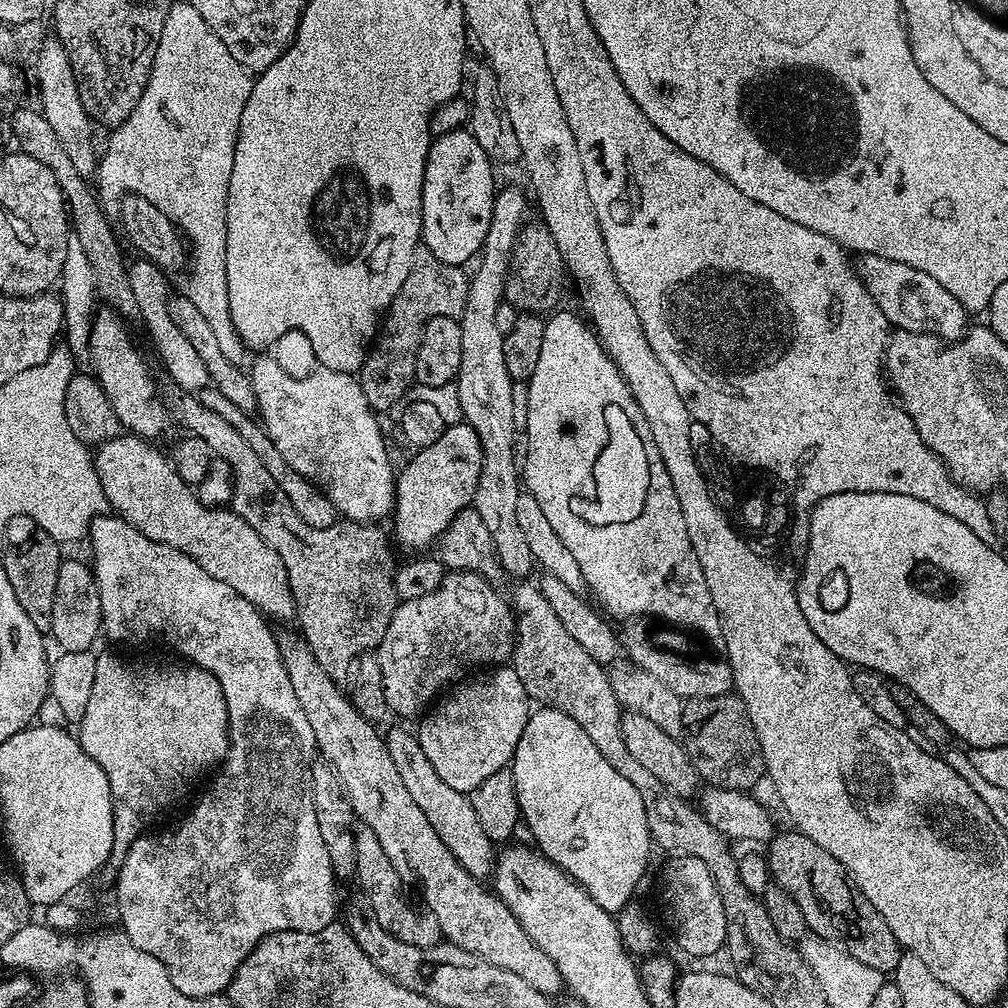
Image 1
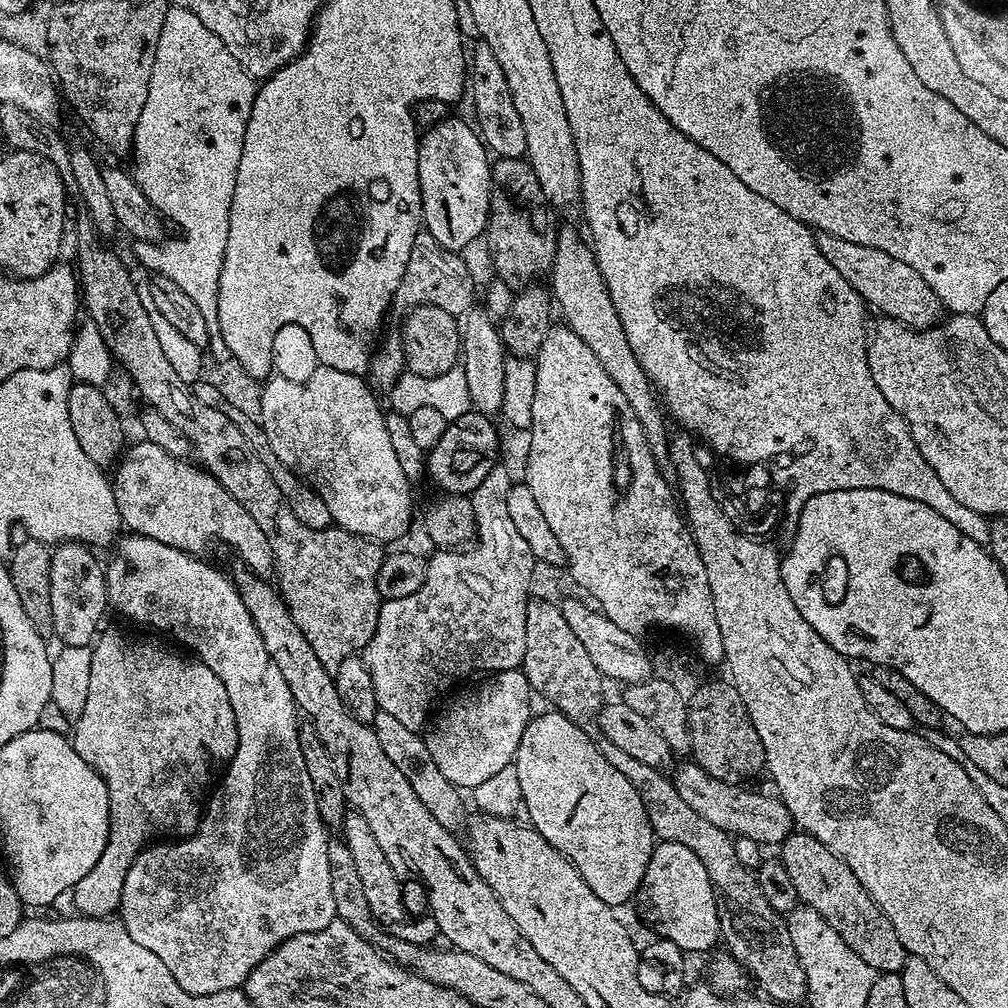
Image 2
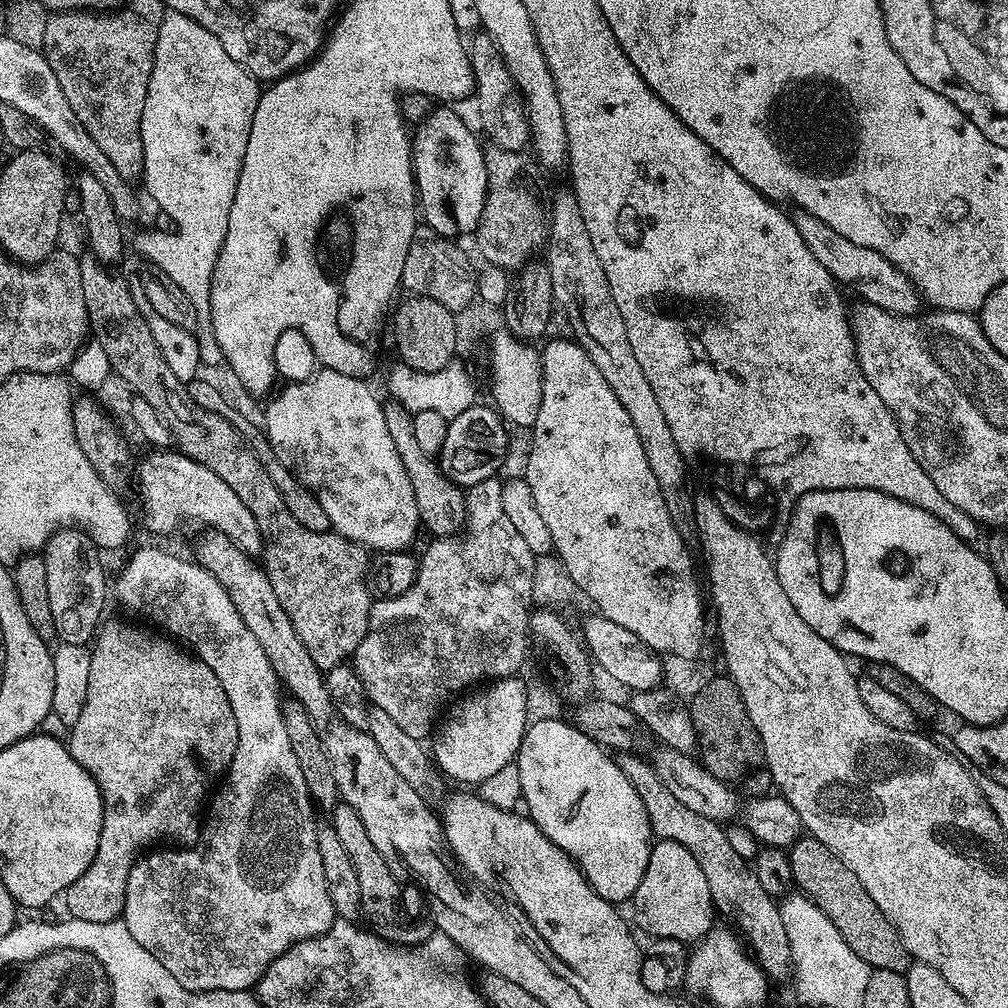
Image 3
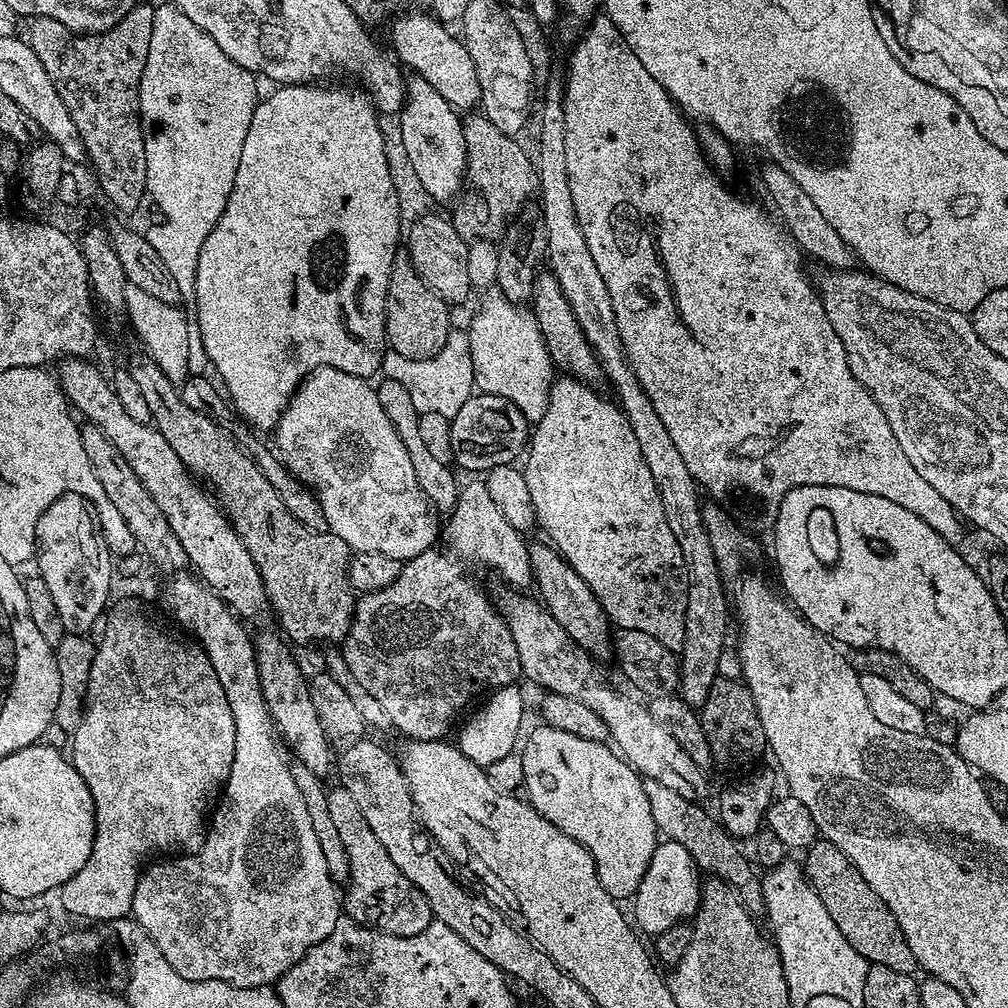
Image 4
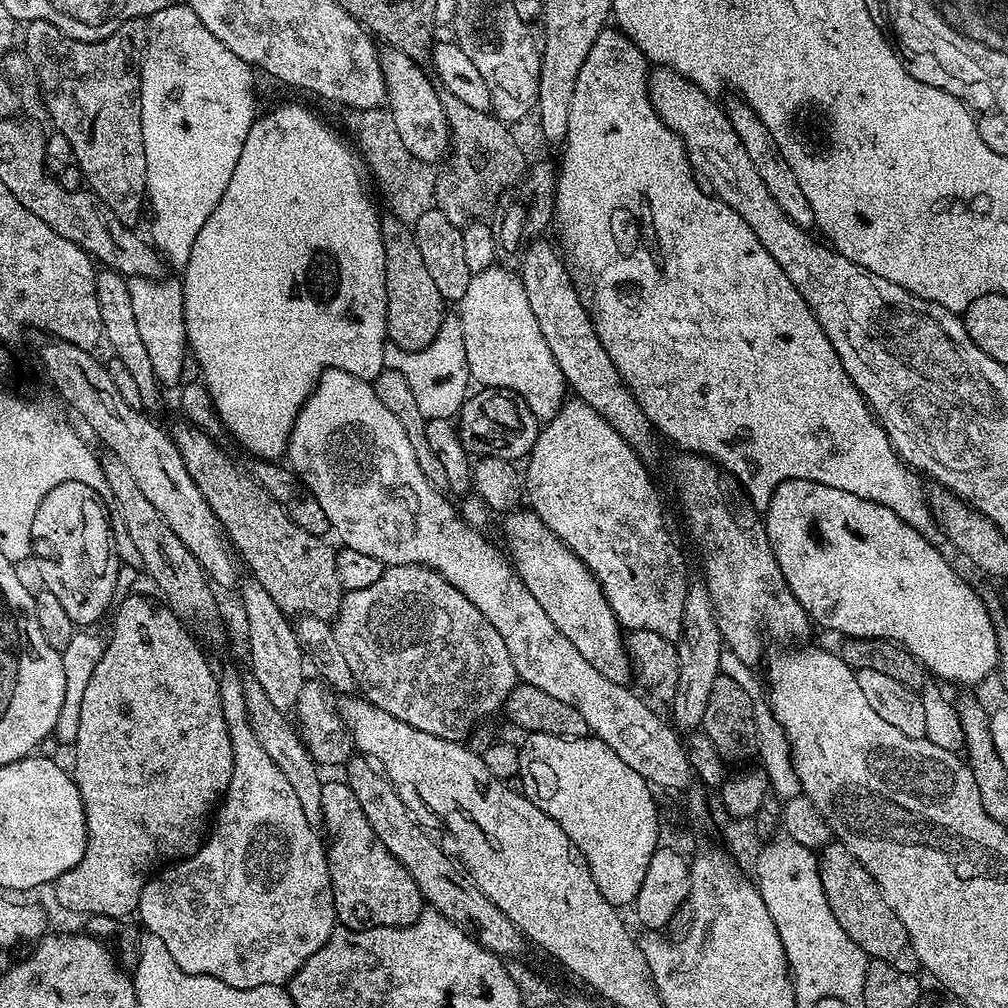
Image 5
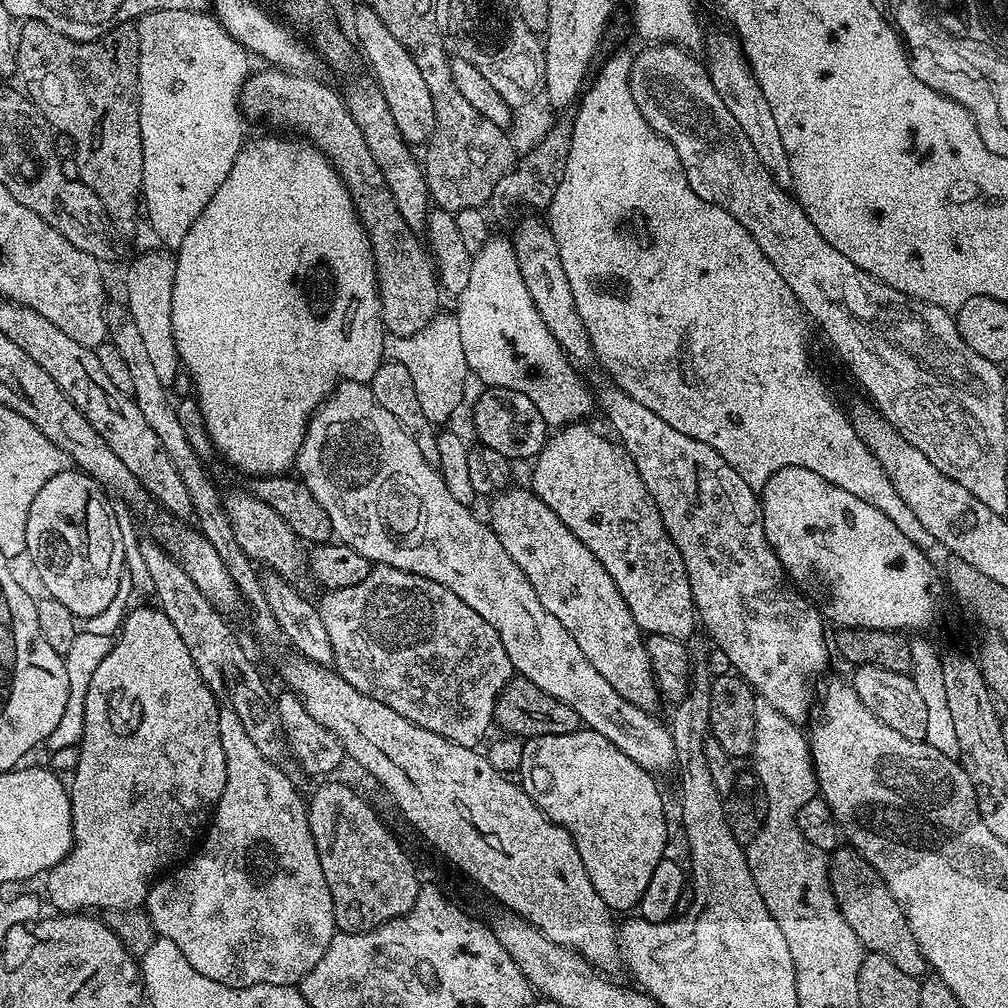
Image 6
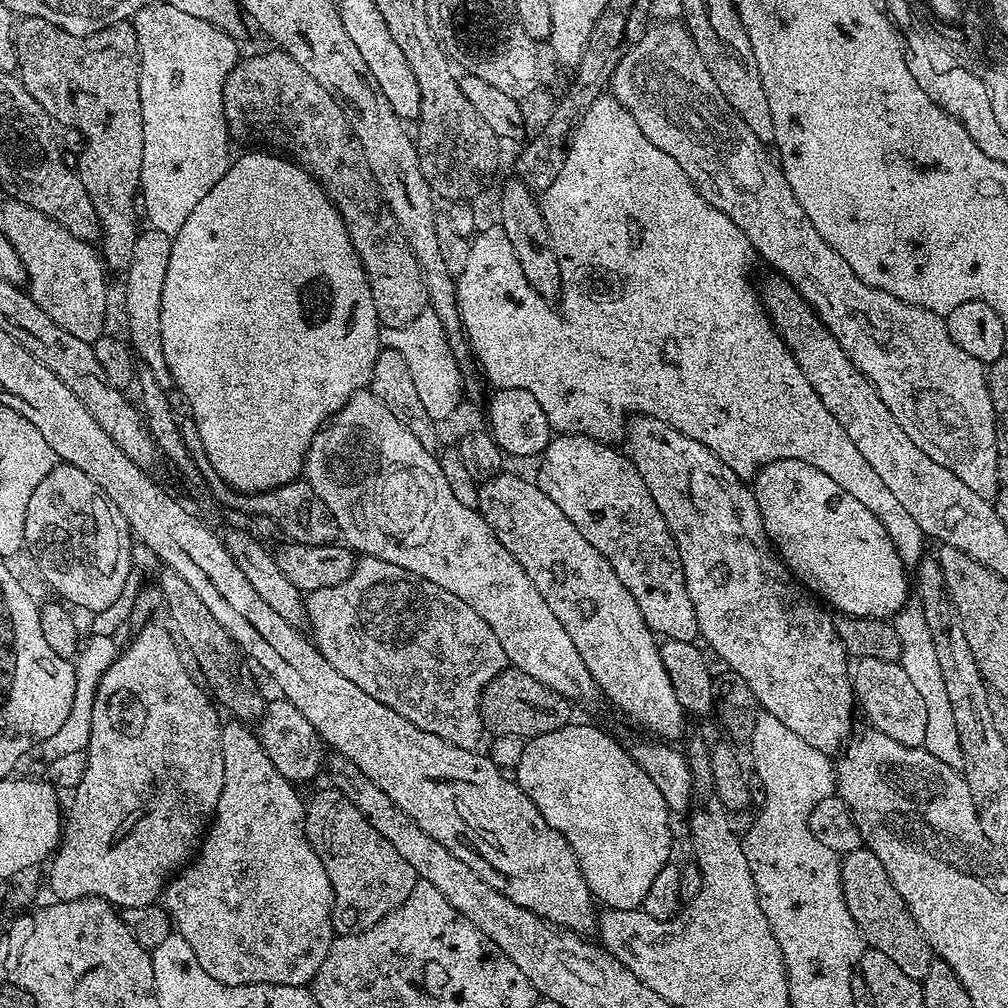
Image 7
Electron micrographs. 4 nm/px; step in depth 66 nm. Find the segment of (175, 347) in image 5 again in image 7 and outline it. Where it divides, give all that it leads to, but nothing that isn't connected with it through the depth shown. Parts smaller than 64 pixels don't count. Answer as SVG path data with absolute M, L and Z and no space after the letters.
M151 226L145 229L145 232L143 229L137 235L134 242L134 258L123 277L124 312L128 315L127 339L135 359L148 368L150 374L154 374L158 386L168 390L173 387L173 382L170 370L166 366L166 354L162 354L162 286L166 283L166 270L170 266L172 237Z

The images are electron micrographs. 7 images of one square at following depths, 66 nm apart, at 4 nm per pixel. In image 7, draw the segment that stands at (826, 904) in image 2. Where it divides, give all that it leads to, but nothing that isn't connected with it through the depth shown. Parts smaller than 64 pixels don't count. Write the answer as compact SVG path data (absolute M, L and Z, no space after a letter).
M862 846L858 850L843 853L840 861L840 881L846 910L850 910L850 918L854 918L865 945L886 954L886 958L890 958L890 962L894 962L898 970L903 970L910 974L910 978L923 982L926 974L930 974L934 953L918 922L914 922L907 902L902 898L902 894L898 894L894 882L890 882L886 866L878 862L878 858L867 846Z

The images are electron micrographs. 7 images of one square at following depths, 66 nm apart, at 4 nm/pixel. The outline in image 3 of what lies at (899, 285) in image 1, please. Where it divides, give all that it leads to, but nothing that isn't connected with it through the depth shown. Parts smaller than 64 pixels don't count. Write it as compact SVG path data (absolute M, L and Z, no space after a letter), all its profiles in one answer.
M805 210L793 211L791 218L794 226L798 226L798 234L802 234L802 242L806 242L806 250L810 250L810 254L814 254L814 258L818 258L818 262L822 262L822 266L826 266L826 270L832 275L837 285L849 284L850 287L856 288L865 303L874 304L887 312L898 313L900 316L912 316L921 311L922 297L910 282L910 278L906 274L902 274L902 270L893 266L889 260L882 258L882 254L878 254L878 250L866 250L866 246L858 246L854 242L850 242L850 238L842 238L842 234L838 234L838 230L826 226L826 222L822 222L822 218Z

